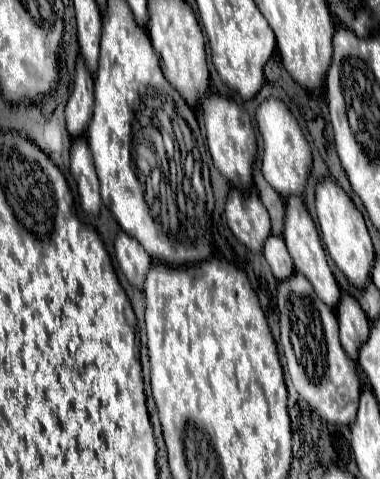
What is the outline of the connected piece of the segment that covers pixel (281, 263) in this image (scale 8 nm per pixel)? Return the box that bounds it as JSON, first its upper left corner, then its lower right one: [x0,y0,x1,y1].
[263,235,295,281]

